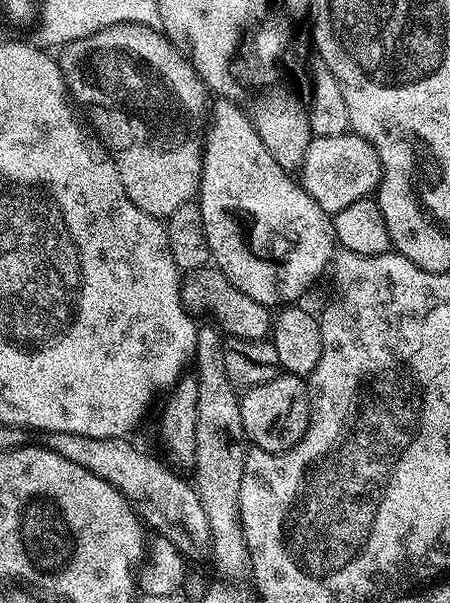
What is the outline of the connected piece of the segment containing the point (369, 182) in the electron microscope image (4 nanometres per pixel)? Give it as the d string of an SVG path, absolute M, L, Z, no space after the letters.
M353 132L328 137L312 136L309 147L305 151L305 159L301 166L301 184L321 207L321 211L334 215L337 211L345 211L349 203L357 203L357 199L371 197L378 190L381 165L375 148Z

